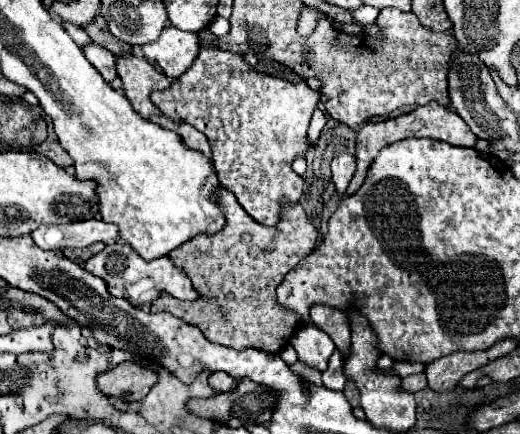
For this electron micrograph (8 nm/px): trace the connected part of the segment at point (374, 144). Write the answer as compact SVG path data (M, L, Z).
M429 102L425 106L417 106L413 112L409 114L401 114L397 118L391 118L391 120L385 120L385 122L377 122L377 124L365 124L359 134L357 134L357 172L347 188L347 196L355 194L355 190L363 184L365 176L367 176L367 170L369 166L373 164L375 156L379 154L381 148L393 144L393 142L399 142L403 138L435 138L435 140L443 140L451 146L463 146L463 148L475 148L477 144L477 136L467 128L467 124L461 120L461 116L437 102Z

